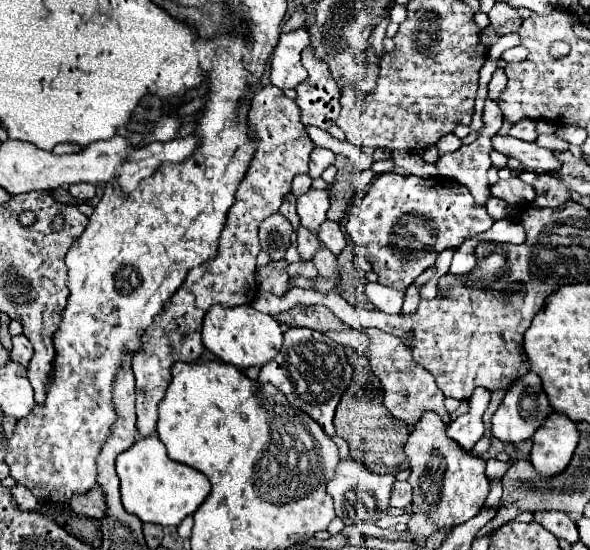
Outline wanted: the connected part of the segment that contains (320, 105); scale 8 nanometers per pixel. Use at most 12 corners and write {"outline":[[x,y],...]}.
{"outline":[[308,45],[308,79],[296,87],[304,125],[330,129],[340,115],[340,87]]}

